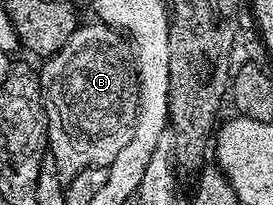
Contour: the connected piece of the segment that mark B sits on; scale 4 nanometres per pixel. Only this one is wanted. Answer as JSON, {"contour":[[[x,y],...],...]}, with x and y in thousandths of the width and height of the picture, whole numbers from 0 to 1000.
{"contour":[[[341,98],[330,127],[286,122],[260,156],[260,176],[245,195],[245,215],[231,215],[231,234],[216,234],[216,254],[201,254],[187,278],[161,288],[154,341],[143,341],[143,434],[150,473],[165,502],[165,590],[179,620],[179,688],[172,698],[176,766],[194,776],[201,820],[216,839],[227,878],[271,868],[289,839],[304,839],[304,820],[333,820],[337,810],[399,815],[407,780],[421,780],[421,761],[436,761],[436,737],[458,717],[465,683],[487,639],[487,590],[502,561],[502,390],[491,346],[480,337],[476,307],[443,288],[440,224],[451,224],[451,185],[432,151],[410,127],[388,127],[366,98]]]}

